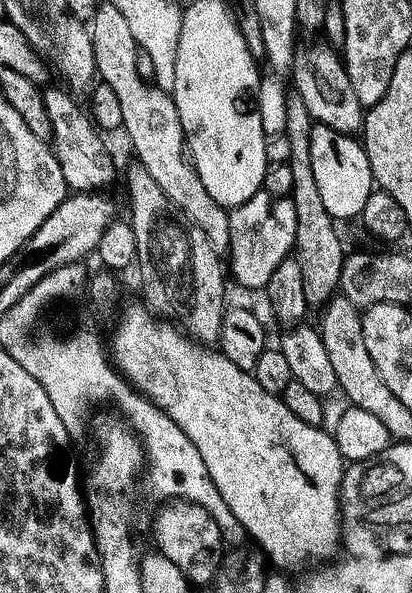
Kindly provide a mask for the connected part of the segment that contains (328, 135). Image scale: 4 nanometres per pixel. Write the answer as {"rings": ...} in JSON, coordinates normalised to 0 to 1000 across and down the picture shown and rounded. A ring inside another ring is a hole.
{"rings":[[[762,211],[755,229],[755,283],[765,283],[765,304],[774,310],[774,325],[784,331],[784,346],[794,358],[820,376],[874,369],[891,351],[891,337],[905,329],[910,309],[896,265],[886,260],[883,245],[859,231],[825,226],[791,212]]]}

